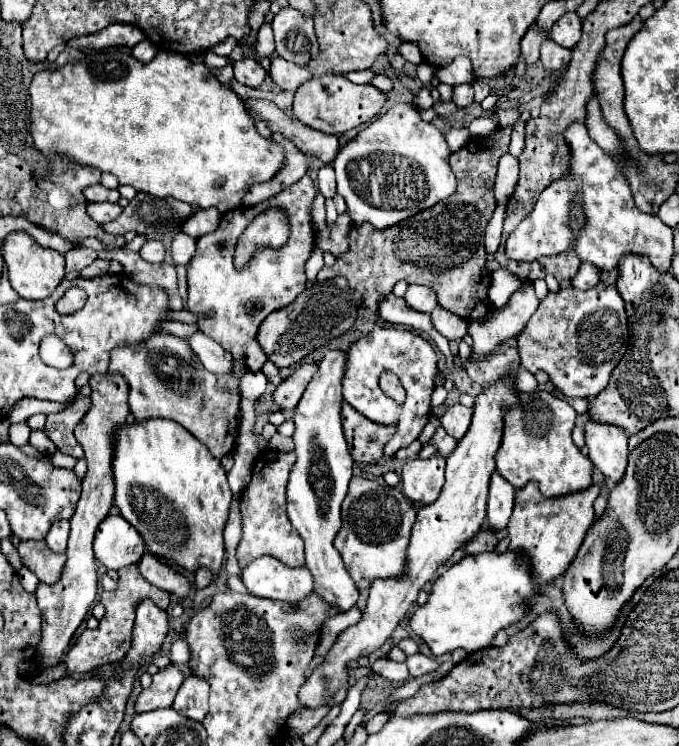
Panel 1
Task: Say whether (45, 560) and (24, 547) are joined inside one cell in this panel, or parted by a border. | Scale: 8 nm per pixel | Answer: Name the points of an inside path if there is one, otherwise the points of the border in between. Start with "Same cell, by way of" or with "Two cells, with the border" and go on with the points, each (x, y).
Same cell, by way of (33, 557)

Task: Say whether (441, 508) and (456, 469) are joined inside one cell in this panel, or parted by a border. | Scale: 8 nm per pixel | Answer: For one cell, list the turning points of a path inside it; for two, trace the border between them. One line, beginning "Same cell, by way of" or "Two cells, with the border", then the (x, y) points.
Same cell, by way of (452, 490)

